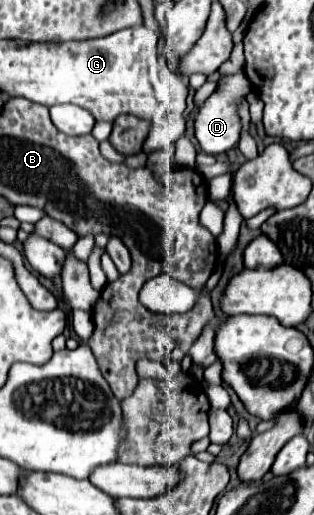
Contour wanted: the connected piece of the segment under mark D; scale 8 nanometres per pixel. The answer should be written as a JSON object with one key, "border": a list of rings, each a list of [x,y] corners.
{"border":[[[244,72],[220,77],[215,94],[211,94],[211,98],[203,102],[203,106],[195,116],[195,138],[203,152],[213,156],[223,154],[239,142],[241,120],[237,116],[238,105],[240,99],[246,97],[251,91],[252,85]]]}

